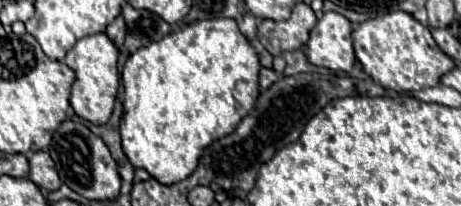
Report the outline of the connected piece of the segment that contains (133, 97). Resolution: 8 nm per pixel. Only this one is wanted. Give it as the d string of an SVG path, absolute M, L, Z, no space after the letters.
M231 18L195 22L131 54L121 72L125 102L119 133L123 152L133 168L147 170L161 184L175 184L193 174L203 150L211 142L235 132L237 124L255 106L259 68L259 56Z

